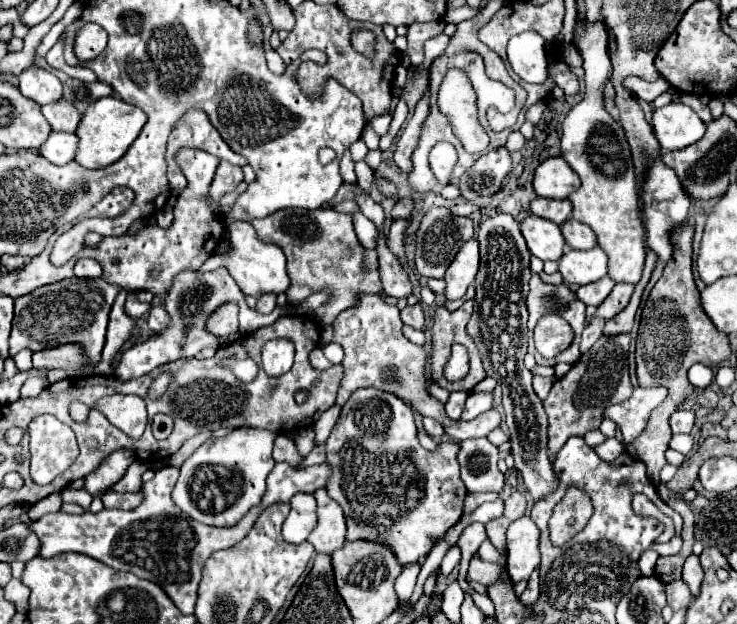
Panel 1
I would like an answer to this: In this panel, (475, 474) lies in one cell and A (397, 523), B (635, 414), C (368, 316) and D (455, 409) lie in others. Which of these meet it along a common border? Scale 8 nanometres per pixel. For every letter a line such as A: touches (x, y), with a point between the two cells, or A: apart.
A: touches (460, 470)
B: apart
C: touches (481, 437)
D: apart

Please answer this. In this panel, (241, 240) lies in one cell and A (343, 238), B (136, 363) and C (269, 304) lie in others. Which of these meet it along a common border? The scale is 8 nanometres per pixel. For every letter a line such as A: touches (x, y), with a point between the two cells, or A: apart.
A: touches (280, 248)
B: touches (231, 277)
C: touches (267, 293)

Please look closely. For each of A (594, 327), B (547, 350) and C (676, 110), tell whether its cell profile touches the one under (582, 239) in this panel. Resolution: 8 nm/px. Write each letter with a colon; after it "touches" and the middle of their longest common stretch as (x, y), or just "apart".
A: apart
B: apart
C: apart

